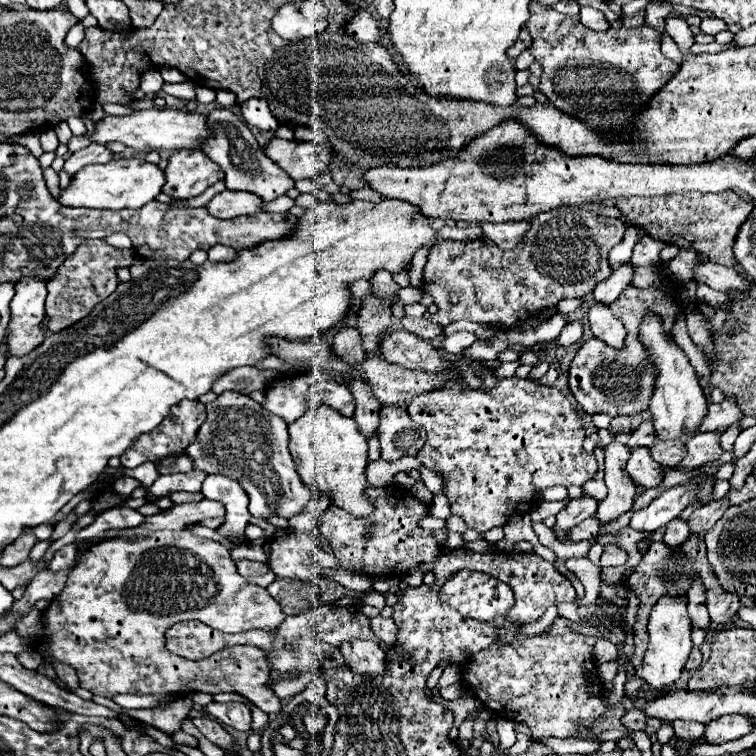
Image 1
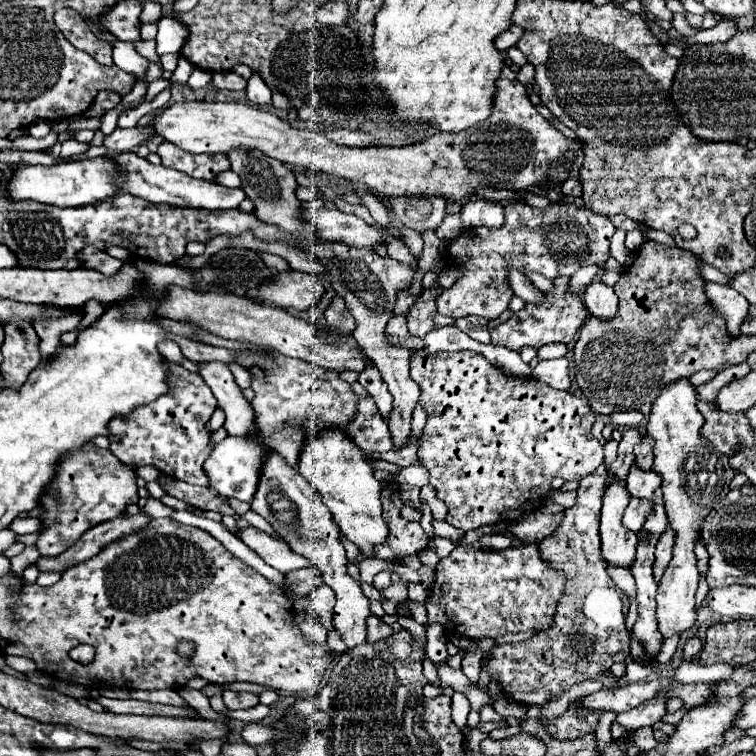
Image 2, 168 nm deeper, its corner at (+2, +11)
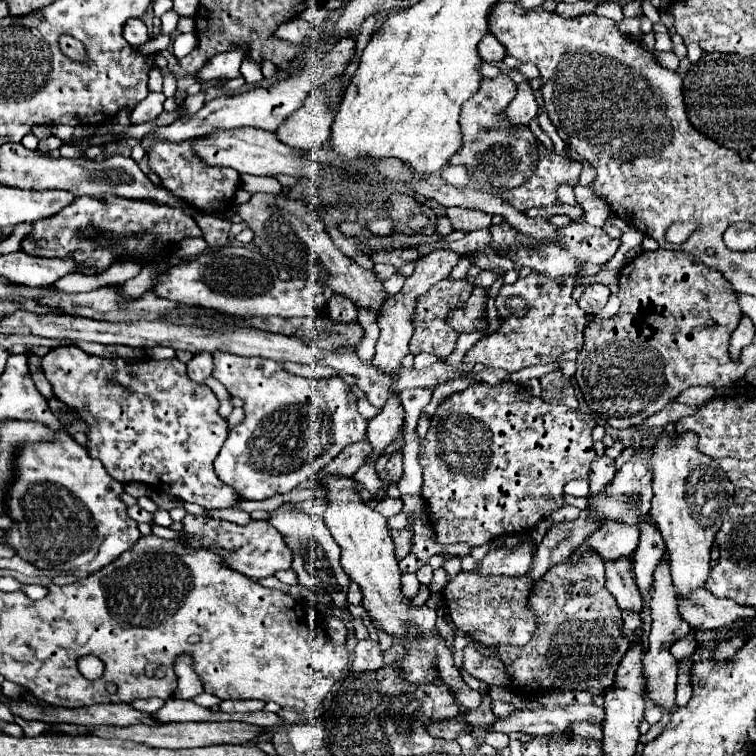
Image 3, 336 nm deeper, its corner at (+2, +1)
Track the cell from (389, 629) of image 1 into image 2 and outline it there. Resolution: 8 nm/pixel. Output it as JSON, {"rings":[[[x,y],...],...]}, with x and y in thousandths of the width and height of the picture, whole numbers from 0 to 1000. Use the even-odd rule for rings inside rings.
{"rings":[[[489,813],[489,816],[487,816],[487,821],[484,821],[484,827],[487,827],[487,843],[484,843],[484,848],[487,848],[487,851],[511,848],[511,845],[519,840],[519,829],[516,829],[516,827],[511,827],[503,816]]]}

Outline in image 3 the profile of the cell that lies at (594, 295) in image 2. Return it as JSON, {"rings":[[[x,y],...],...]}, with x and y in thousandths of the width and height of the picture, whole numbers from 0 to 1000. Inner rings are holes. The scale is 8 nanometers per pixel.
{"rings":[[[783,374],[775,380],[772,390],[765,396],[765,403],[775,411],[775,414],[788,414],[794,411],[794,406],[799,401],[804,401],[804,393],[807,393],[807,385],[802,377],[794,377],[794,374]]]}

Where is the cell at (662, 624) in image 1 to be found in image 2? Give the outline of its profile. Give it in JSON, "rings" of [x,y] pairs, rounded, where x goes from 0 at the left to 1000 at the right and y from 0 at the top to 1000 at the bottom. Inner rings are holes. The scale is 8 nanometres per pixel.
{"rings":[[[910,501],[894,504],[884,509],[873,525],[865,530],[862,544],[857,549],[854,570],[865,581],[865,615],[876,636],[878,668],[884,679],[884,694],[894,708],[892,737],[870,774],[870,832],[876,843],[886,843],[892,837],[907,837],[921,824],[921,803],[918,784],[923,776],[926,758],[921,753],[918,721],[929,705],[929,692],[937,679],[944,673],[950,663],[966,649],[966,636],[974,628],[963,612],[963,604],[950,599],[950,594],[939,594],[939,586],[926,575],[931,562],[931,552],[921,541],[921,515]]]}

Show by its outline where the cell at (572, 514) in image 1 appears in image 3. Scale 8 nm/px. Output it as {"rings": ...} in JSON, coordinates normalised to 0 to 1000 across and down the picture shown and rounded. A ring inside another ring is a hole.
{"rings":[[[696,708],[683,724],[661,724],[651,726],[635,745],[632,753],[640,761],[693,761],[706,742],[706,713]]]}

